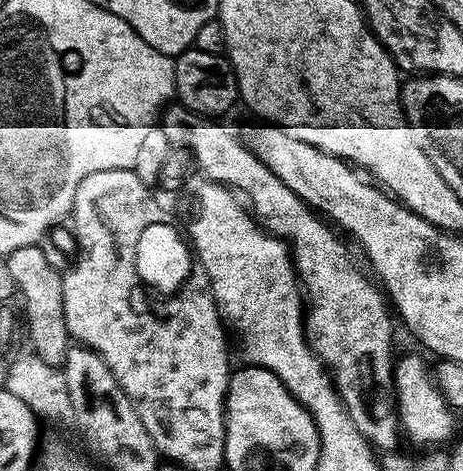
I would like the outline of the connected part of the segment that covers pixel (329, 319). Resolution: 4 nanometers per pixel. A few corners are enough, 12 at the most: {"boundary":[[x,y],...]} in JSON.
{"boundary":[[224,123],[169,146],[290,250],[306,336],[375,450],[399,450],[393,314],[345,238]]}

